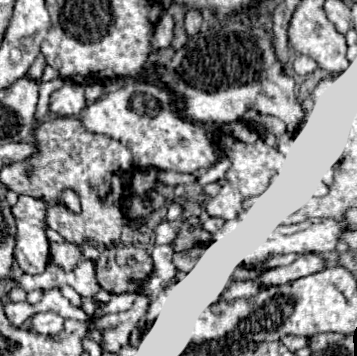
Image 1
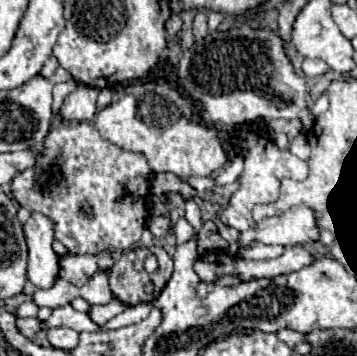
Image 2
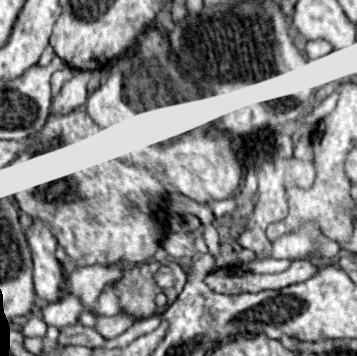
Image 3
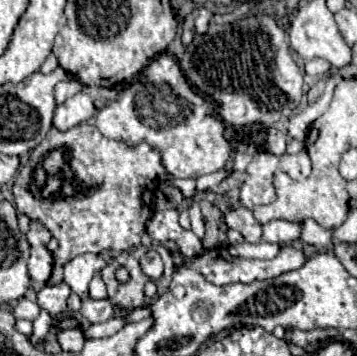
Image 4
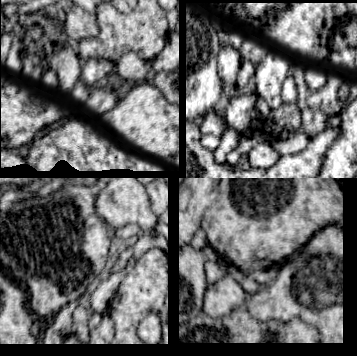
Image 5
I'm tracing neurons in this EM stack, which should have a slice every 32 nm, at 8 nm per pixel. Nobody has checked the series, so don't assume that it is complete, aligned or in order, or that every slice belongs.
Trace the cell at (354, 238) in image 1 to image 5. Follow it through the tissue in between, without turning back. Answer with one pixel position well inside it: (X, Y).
(144, 290)

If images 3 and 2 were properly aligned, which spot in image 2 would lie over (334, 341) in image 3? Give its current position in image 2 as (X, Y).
(328, 331)

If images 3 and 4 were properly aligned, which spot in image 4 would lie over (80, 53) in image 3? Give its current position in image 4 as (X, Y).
(87, 69)

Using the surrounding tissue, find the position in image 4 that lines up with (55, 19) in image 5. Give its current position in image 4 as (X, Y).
(233, 191)

